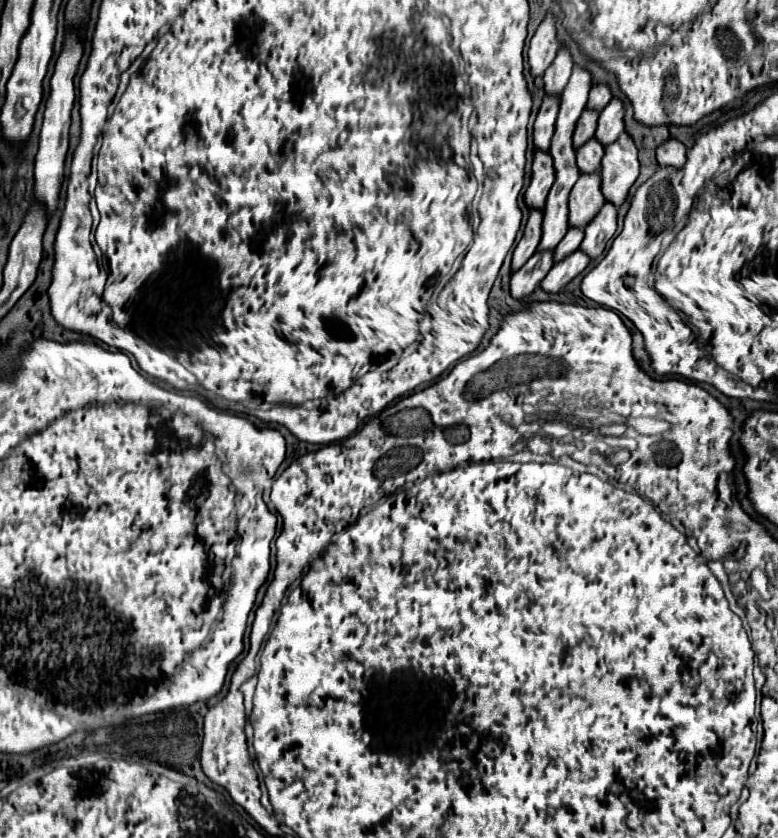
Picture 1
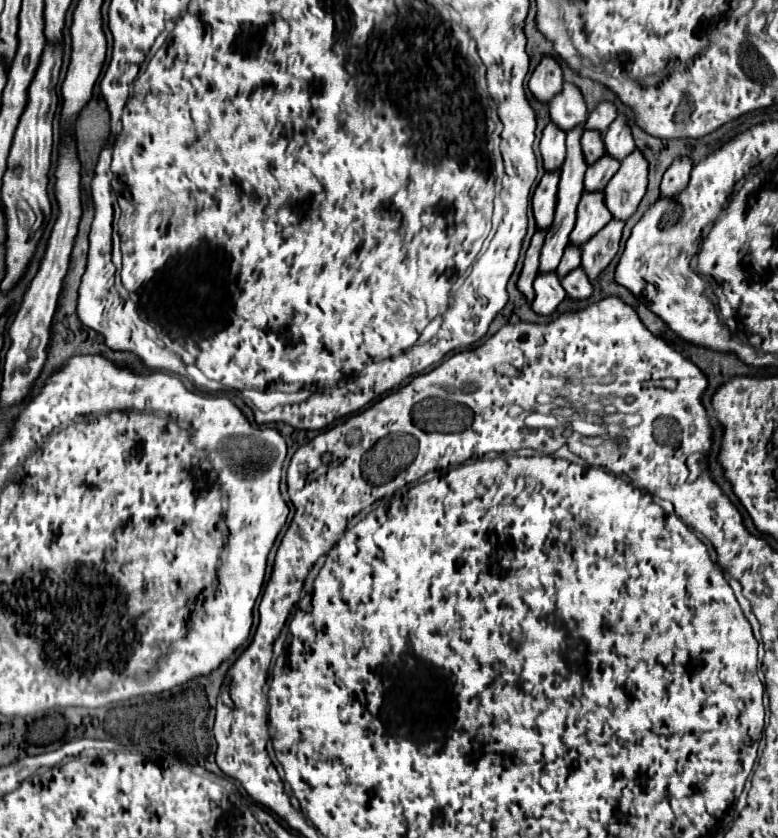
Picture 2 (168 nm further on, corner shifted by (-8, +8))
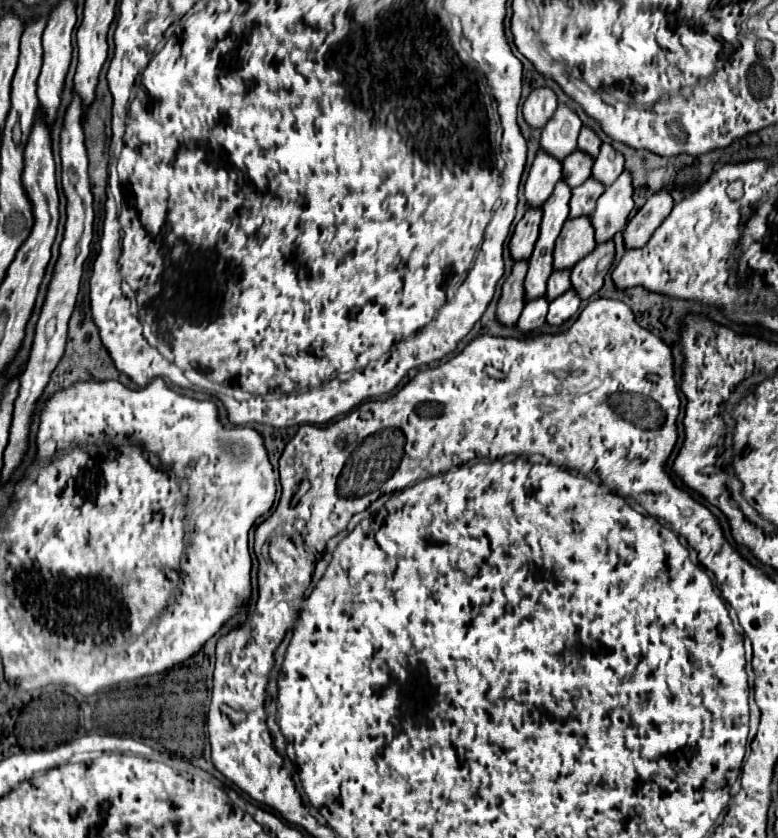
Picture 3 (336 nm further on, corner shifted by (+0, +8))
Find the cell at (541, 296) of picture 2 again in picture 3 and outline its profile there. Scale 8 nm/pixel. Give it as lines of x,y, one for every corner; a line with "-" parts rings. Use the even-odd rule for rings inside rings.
538,298
532,300
530,304
524,306
520,320
518,320
518,330
520,332
532,332
542,328
542,324
546,322
546,312
548,312
548,300
546,298

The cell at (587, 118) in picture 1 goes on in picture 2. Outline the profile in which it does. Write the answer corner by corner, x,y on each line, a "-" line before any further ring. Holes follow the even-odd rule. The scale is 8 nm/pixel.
584,128
580,146
582,146
584,158
586,158
588,164
596,162
596,160
604,154
604,144
602,144
602,134
600,134
600,132
592,132
592,130

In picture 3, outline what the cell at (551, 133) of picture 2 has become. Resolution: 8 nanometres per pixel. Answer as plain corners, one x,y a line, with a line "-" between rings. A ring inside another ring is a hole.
540,150
530,168
526,186
524,186
526,204
532,208
542,208
544,202
548,200
548,196
552,194
556,182
560,180
560,176
562,176
560,160
548,156
546,152

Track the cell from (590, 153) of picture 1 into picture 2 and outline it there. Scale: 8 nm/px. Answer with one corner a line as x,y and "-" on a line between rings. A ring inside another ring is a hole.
602,156
602,160
596,160
596,164
590,164
586,170
586,178
584,178
584,188
588,190
602,190
608,180
616,174
616,168
620,166
620,162
612,156

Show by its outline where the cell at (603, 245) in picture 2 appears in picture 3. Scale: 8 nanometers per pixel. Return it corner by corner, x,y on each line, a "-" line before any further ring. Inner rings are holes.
604,242
598,244
590,256
580,260
570,270
572,290
576,290
580,300
590,298
594,292
602,288
604,276
610,270
612,262
614,262
614,242

